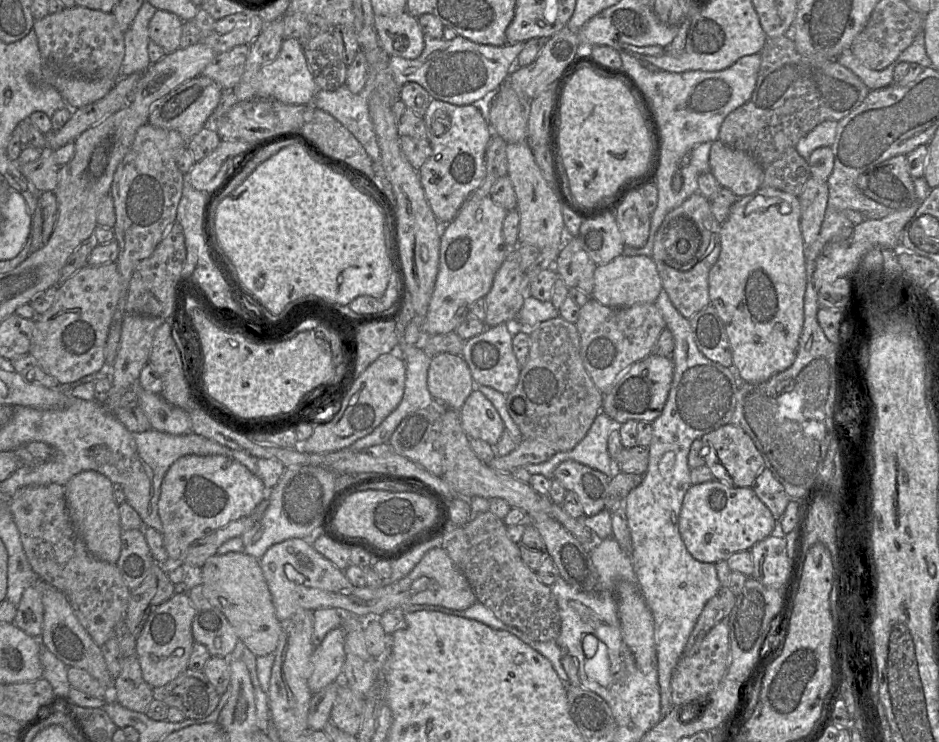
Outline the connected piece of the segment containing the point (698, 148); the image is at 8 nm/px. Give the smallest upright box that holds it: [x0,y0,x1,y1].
[620,53,761,257]

